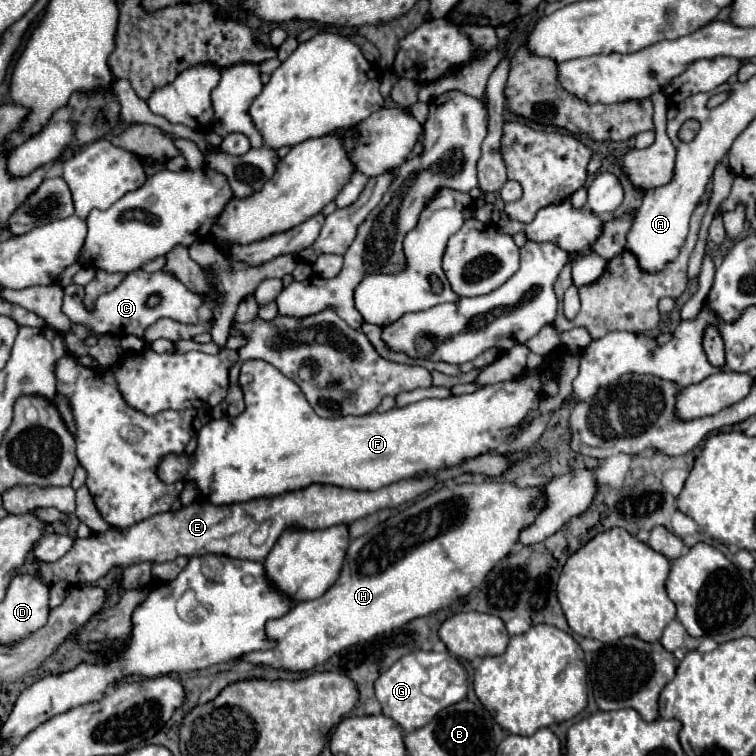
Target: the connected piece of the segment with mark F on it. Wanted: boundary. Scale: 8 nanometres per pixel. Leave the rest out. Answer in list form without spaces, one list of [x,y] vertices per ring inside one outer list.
[[[558,357],[540,379],[538,371],[528,371],[512,381],[484,385],[470,395],[424,399],[404,409],[394,407],[386,413],[364,417],[322,419],[292,379],[266,361],[246,361],[238,381],[246,391],[246,411],[232,419],[206,423],[200,429],[196,451],[192,455],[164,455],[156,473],[164,483],[176,483],[176,479],[194,481],[202,499],[212,505],[276,497],[314,483],[376,491],[422,471],[458,465],[512,439],[528,409],[538,407],[540,385],[544,379],[556,379],[560,365],[562,359]]]

